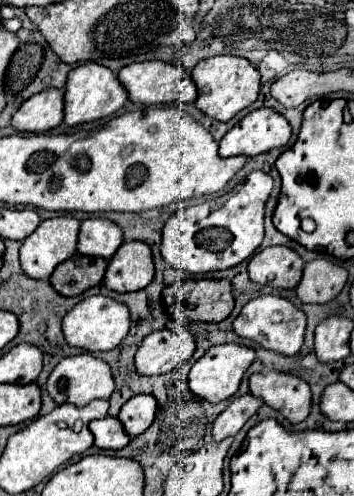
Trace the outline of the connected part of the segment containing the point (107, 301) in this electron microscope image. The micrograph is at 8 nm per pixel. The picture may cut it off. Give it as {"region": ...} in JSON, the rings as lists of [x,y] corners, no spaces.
{"region":[[[97,294],[83,298],[65,318],[63,318],[63,334],[71,346],[89,350],[89,352],[105,352],[113,350],[121,344],[121,340],[129,334],[131,314],[123,302],[117,302],[109,296]]]}

